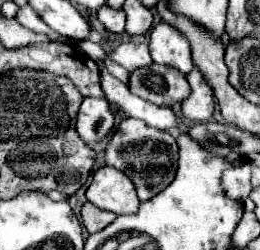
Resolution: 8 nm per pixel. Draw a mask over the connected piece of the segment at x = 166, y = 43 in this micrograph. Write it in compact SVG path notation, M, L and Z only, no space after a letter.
M161 21L151 29L151 57L155 63L175 67L183 71L185 75L193 69L193 59L191 59L191 45L185 39L183 33L179 33L175 27L169 23Z

